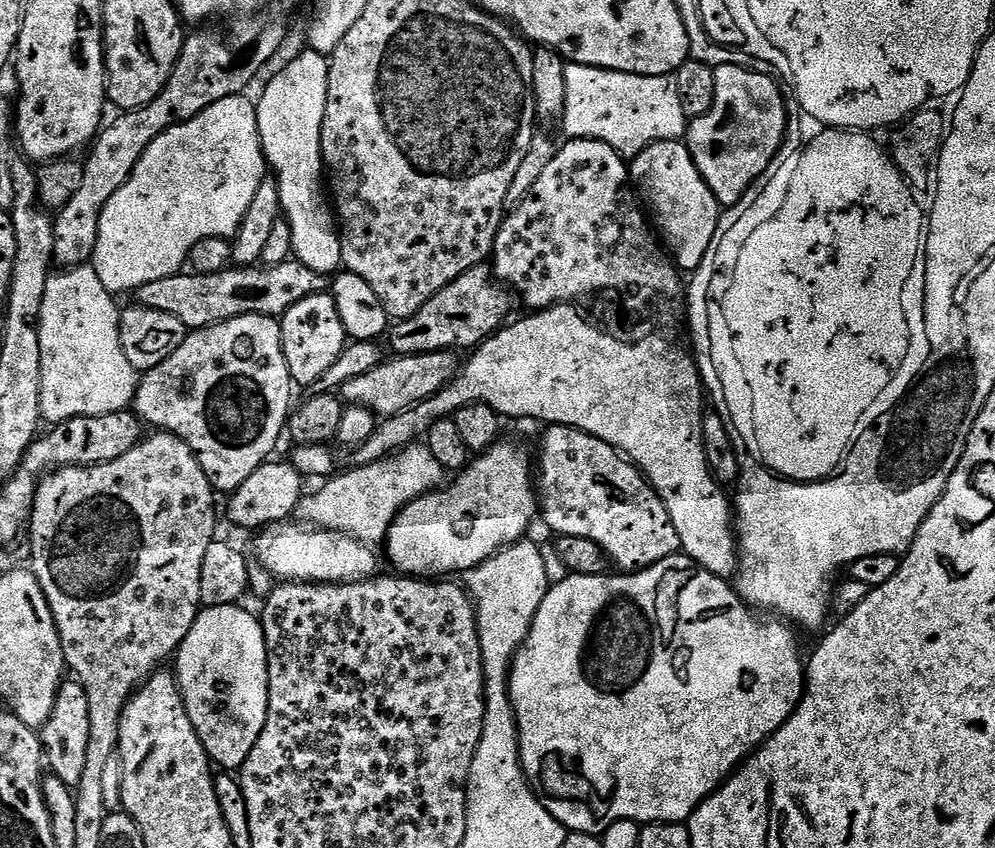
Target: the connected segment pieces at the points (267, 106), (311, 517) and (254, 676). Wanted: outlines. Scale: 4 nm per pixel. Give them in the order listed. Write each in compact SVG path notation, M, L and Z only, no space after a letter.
M304 50L265 86L255 106L264 159L280 191L283 219L290 226L292 256L310 266L310 270L332 274L341 267L342 246L338 220L326 195L326 169L322 158L328 61L327 55Z
M424 442L410 444L386 460L361 468L349 467L347 471L325 479L317 492L309 491L301 499L298 512L309 525L345 532L369 546L379 545L379 540L381 543L387 537L388 528L403 505L441 487L446 477L442 462L430 454Z
M240 604L204 608L197 614L194 626L190 626L190 634L176 649L175 660L174 675L180 684L180 697L202 746L208 751L209 761L216 766L221 764L219 767L224 770L239 770L250 758L268 713L268 651L260 616L247 612Z

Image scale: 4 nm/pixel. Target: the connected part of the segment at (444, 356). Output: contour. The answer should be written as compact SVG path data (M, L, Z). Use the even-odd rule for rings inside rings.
M452 350L444 352L419 352L413 356L393 355L385 359L370 374L362 374L362 378L354 378L338 389L339 395L349 405L366 407L377 417L393 416L398 410L406 410L422 398L430 398L438 390L446 387L458 371L457 353Z

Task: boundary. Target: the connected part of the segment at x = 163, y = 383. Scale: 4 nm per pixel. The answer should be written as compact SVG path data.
M242 314L238 318L223 320L217 324L212 324L208 328L197 328L189 331L185 335L182 346L178 346L178 350L174 350L174 354L170 354L170 358L158 362L158 366L154 366L150 371L141 375L140 385L136 391L134 401L134 411L147 425L152 427L153 424L156 427L153 429L163 430L165 433L178 436L184 440L186 446L190 446L190 450L198 458L198 462L213 489L220 494L231 494L234 490L238 490L238 486L242 486L242 482L246 482L246 478L250 478L250 474L254 474L254 470L258 470L258 466L262 466L275 453L272 451L275 450L280 436L282 440L285 435L290 409L294 404L292 388L294 389L294 381L290 370L286 366L286 354L280 337L280 320L275 316Z

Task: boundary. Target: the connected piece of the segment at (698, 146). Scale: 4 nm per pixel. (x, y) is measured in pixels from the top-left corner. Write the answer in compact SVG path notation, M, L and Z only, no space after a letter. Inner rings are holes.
M740 64L718 68L714 106L702 118L691 121L686 143L706 186L722 206L741 203L747 190L774 162L788 133L788 107L773 77Z

